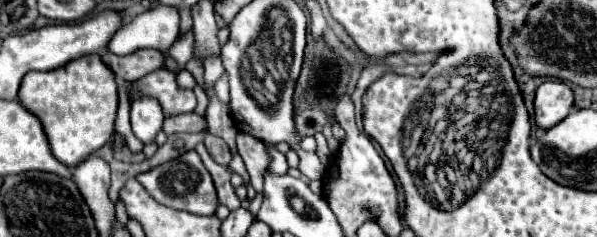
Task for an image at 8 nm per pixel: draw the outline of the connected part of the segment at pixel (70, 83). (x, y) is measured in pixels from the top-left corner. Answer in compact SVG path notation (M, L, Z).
M97 55L81 57L53 71L31 71L23 77L19 103L39 117L51 153L67 167L75 167L101 149L115 133L117 83L111 69Z

